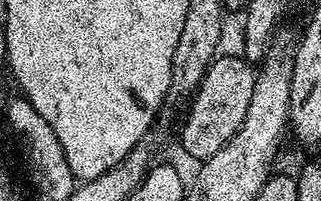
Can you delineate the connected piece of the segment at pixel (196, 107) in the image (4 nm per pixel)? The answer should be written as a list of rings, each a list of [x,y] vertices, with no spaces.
[[[217,56],[206,71],[187,106],[188,118],[180,129],[181,147],[190,156],[200,157],[199,159],[214,155],[214,151],[221,149],[235,135],[238,127],[242,127],[242,119],[246,119],[246,110],[250,107],[250,95],[254,95],[257,70],[243,56],[224,56]]]

